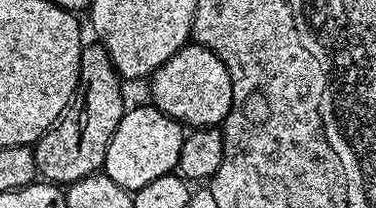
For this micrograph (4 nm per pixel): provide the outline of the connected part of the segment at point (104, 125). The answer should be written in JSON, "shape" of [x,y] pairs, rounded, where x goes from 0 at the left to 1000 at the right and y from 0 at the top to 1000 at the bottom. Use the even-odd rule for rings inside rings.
{"shape":[[[255,192],[229,197],[215,226],[210,269],[210,385],[205,389],[205,433],[194,452],[194,486],[162,553],[162,572],[85,707],[101,841],[117,870],[181,904],[194,875],[255,837],[277,803],[285,712],[295,692],[295,654],[306,654],[306,615],[316,615],[316,577],[327,577],[338,524],[322,409],[327,409],[327,380],[295,308],[295,269],[285,250],[285,231]]]}

